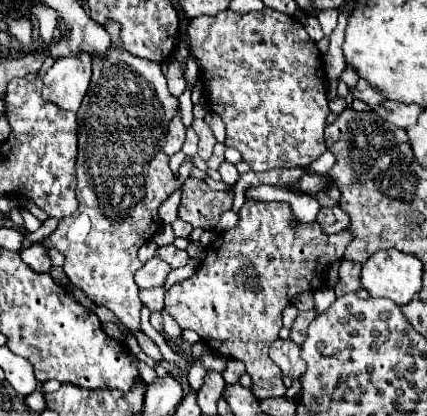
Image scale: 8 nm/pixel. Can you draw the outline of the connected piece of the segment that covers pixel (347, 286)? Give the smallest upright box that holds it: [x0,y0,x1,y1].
[334,260,362,298]

